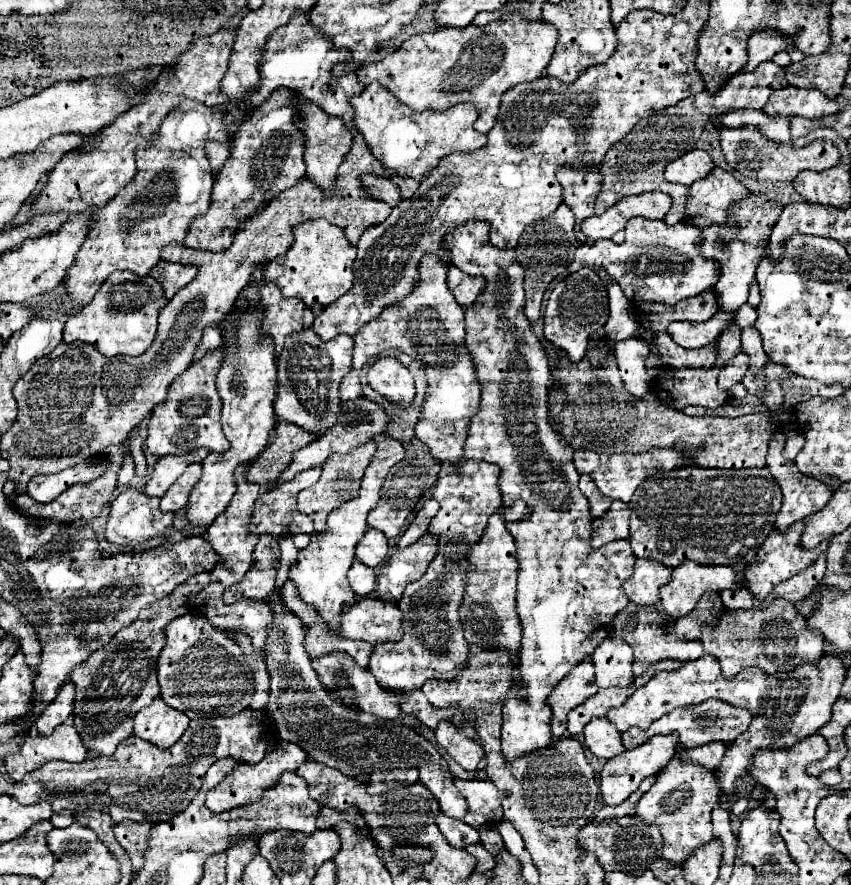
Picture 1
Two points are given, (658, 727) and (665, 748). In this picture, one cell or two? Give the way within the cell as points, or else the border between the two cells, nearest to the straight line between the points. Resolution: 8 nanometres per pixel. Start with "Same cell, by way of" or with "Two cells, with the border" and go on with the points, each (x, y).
Two cells, with the border (626, 750), (635, 749), (636, 746), (646, 743), (655, 735), (666, 735), (674, 732), (679, 734), (680, 746)

